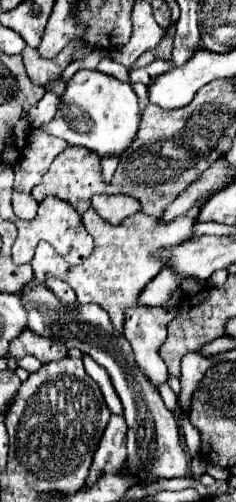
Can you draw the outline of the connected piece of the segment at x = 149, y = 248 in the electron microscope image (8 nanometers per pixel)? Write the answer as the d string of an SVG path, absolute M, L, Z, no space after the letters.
M208 197L200 199L188 213L176 217L172 223L162 225L154 217L148 217L144 213L134 213L128 217L128 221L122 221L120 225L108 225L94 209L88 209L82 215L82 223L86 231L94 239L94 251L92 255L82 263L82 265L68 265L64 257L60 257L52 245L40 243L36 249L32 263L34 269L34 279L38 283L46 281L46 273L52 273L54 277L66 281L78 295L78 303L98 303L104 311L108 311L114 327L122 331L124 325L124 311L128 307L138 305L138 295L144 289L152 277L158 275L158 271L164 267L164 261L154 257L154 251L164 249L164 247L174 247L186 239L192 237L192 225L196 223L196 215L200 207L204 205Z

